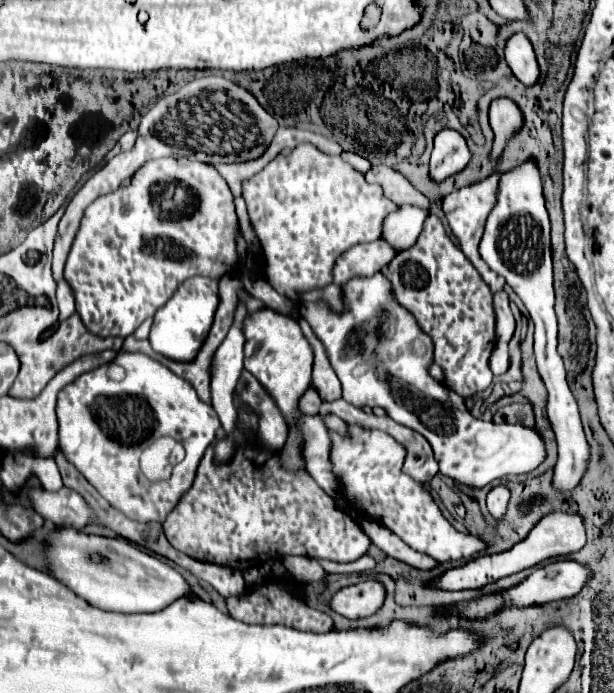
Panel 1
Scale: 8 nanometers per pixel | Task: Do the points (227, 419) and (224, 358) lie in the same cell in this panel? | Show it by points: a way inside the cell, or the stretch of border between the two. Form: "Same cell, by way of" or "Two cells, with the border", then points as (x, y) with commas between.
Same cell, by way of (221, 389)

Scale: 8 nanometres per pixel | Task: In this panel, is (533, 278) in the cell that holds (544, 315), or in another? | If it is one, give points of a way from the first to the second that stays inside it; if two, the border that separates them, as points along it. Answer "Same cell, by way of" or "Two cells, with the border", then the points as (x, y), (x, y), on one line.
Same cell, by way of (540, 297)

